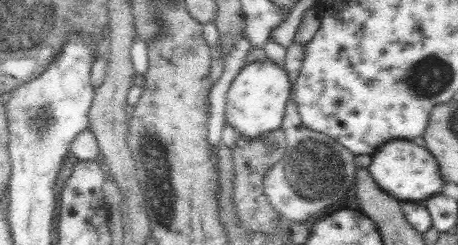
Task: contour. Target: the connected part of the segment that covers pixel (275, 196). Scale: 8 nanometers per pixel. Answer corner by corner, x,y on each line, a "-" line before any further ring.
292,42
286,47
286,62
289,81
293,83
290,94
285,103
285,115
283,116
282,129
285,134
287,146
283,151
283,158
274,171
267,173
263,181
263,192
271,206
280,216
288,219
297,226
297,221
305,221
319,213
321,209
333,205
333,201
339,201
349,185
355,183
357,166
355,156
338,141
325,134
313,131
303,125
301,116
295,103
294,83
300,74
303,60
305,59
306,45

